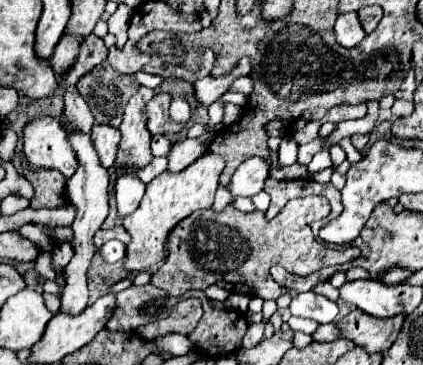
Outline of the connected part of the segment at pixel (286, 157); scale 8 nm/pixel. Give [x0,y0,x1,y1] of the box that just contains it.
[279,134,299,166]

